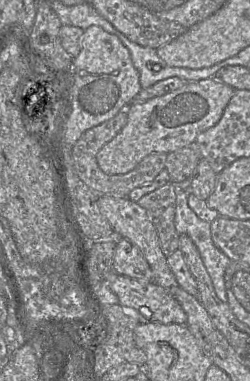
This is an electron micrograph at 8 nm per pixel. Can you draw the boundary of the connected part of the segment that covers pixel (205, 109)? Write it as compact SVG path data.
M206 78L144 102L130 103L126 125L96 155L99 168L107 175L126 174L149 154L169 153L195 142L200 132L219 121L234 91L221 81Z

